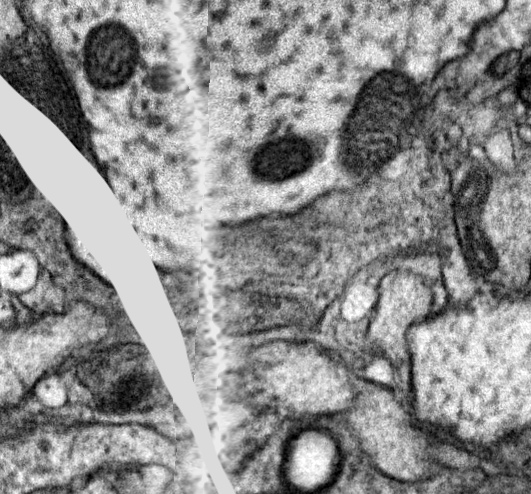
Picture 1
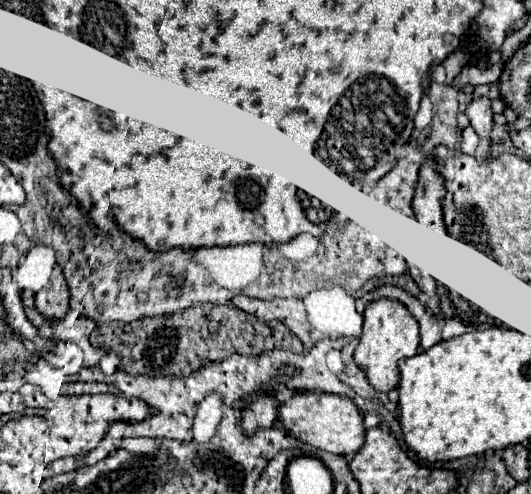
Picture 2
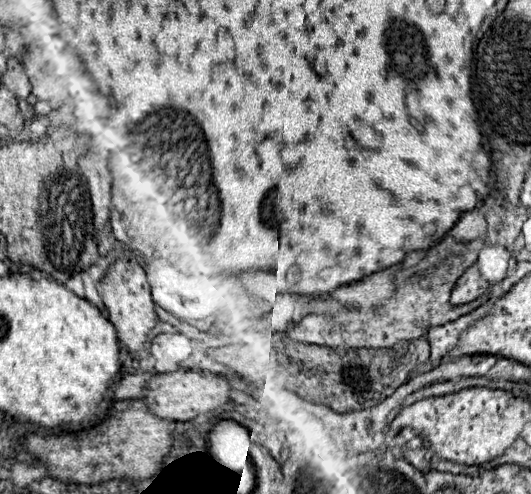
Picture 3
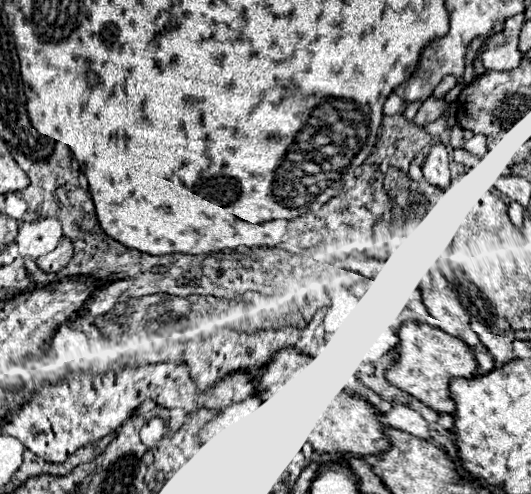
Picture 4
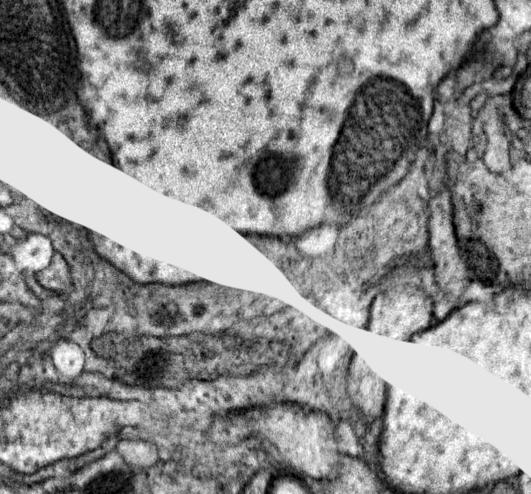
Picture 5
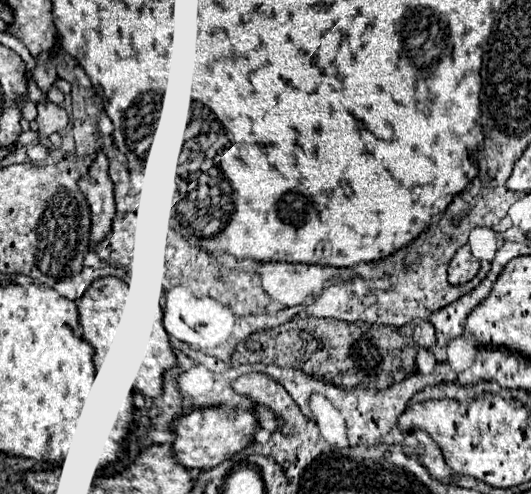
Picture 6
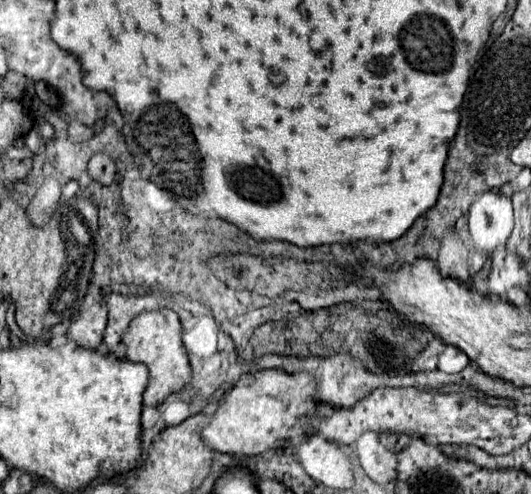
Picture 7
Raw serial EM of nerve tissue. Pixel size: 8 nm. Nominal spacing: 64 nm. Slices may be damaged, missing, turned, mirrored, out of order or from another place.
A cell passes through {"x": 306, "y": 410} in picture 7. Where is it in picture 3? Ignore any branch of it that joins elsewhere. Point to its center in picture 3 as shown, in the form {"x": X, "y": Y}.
{"x": 174, "y": 396}

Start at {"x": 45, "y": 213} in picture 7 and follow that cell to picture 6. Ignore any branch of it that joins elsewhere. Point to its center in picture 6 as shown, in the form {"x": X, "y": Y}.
{"x": 50, "y": 118}

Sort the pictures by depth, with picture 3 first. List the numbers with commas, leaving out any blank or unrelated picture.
3, 6, 2, 5, 4, 1, 7

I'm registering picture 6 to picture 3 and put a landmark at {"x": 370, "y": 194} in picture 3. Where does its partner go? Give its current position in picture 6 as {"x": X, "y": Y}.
{"x": 385, "y": 184}

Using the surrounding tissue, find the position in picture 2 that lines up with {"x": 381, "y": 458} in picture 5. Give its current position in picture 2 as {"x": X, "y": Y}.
{"x": 396, "y": 427}

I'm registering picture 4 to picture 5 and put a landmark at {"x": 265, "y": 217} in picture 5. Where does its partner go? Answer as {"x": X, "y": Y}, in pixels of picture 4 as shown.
{"x": 251, "y": 235}

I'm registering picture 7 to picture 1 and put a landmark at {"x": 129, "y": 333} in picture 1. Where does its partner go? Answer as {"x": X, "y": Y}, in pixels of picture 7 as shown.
{"x": 377, "y": 289}

